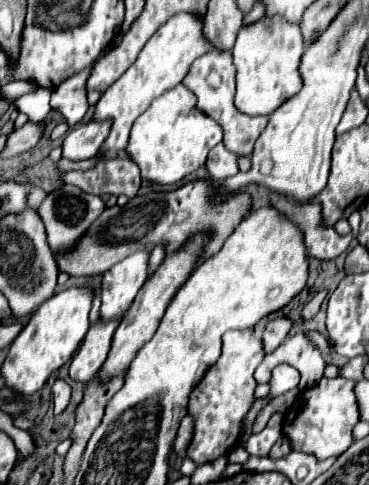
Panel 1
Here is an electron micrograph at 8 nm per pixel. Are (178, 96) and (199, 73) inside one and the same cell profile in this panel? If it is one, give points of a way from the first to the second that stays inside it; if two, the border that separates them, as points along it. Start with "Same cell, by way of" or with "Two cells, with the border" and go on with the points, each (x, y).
Two cells, with the border (182, 84), (188, 87), (197, 97), (197, 107), (205, 115), (213, 119), (214, 122), (217, 122), (218, 126), (221, 126), (222, 142)

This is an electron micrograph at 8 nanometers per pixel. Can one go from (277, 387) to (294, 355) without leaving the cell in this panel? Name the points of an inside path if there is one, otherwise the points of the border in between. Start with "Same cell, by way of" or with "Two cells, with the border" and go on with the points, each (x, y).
Two cells, with the border (269, 384), (273, 369), (277, 365), (289, 364), (300, 371), (301, 387)

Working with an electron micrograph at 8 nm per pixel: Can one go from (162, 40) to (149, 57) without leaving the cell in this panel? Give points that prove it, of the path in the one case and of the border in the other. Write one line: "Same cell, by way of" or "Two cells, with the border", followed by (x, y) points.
Same cell, by way of (157, 49)

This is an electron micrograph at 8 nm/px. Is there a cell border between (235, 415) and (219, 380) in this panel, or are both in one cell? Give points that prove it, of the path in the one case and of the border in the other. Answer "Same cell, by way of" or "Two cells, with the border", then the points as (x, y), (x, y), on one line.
Same cell, by way of (230, 396)

